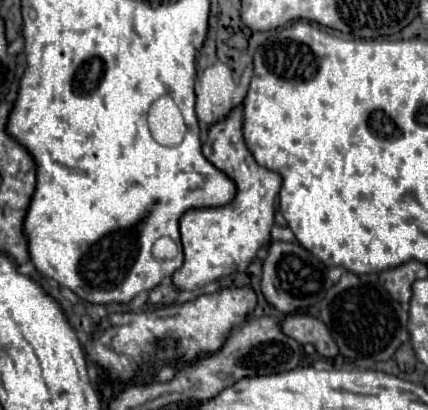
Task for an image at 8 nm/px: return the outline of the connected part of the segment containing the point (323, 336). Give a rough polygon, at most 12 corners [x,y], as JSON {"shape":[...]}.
{"shape":[[305,313],[285,315],[281,331],[323,357],[339,355],[325,323]]}

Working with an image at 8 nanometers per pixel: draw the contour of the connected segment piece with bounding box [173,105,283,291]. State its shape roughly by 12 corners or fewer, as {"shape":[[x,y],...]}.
{"shape":[[243,105],[209,127],[203,155],[237,183],[187,211],[181,291],[245,271],[269,245],[281,175],[243,139]]}

